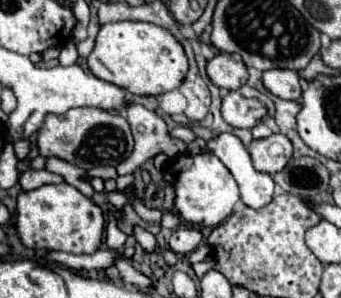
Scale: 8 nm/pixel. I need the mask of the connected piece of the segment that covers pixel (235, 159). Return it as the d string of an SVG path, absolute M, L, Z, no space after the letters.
M222 133L216 139L210 139L208 151L212 151L230 169L240 187L240 197L248 207L260 209L272 201L274 193L272 177L254 169L248 149L236 135Z

